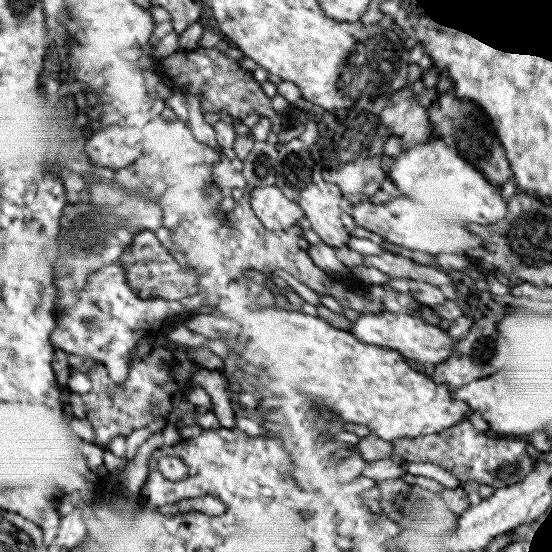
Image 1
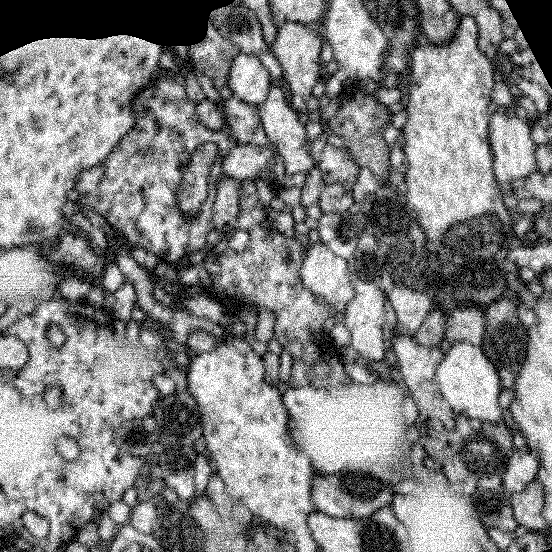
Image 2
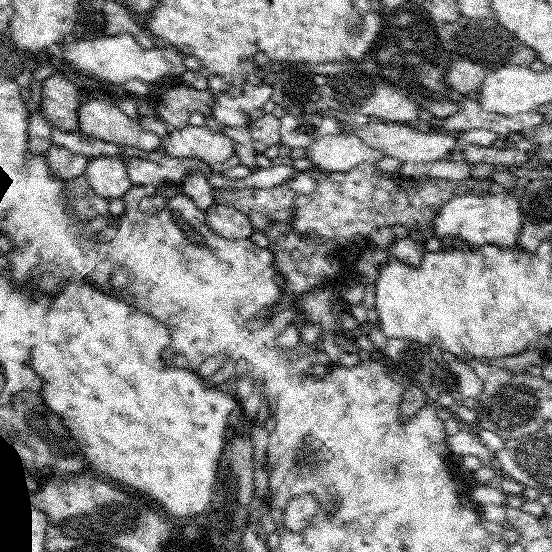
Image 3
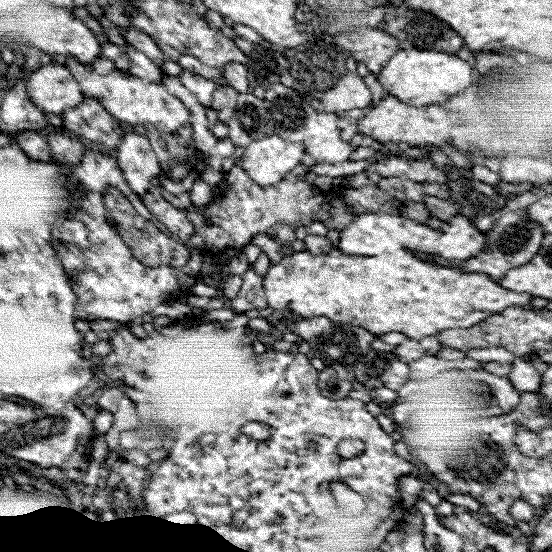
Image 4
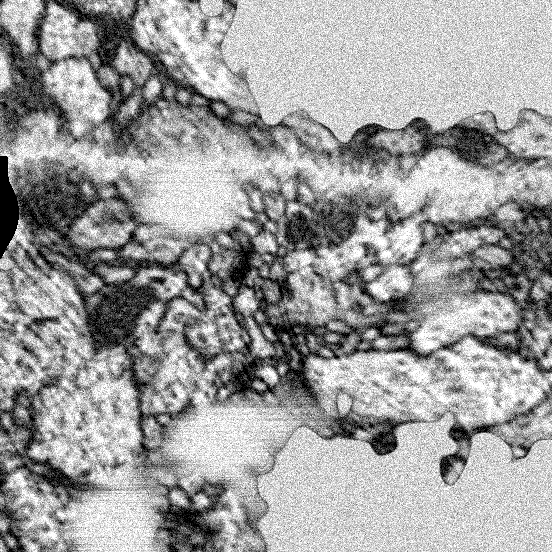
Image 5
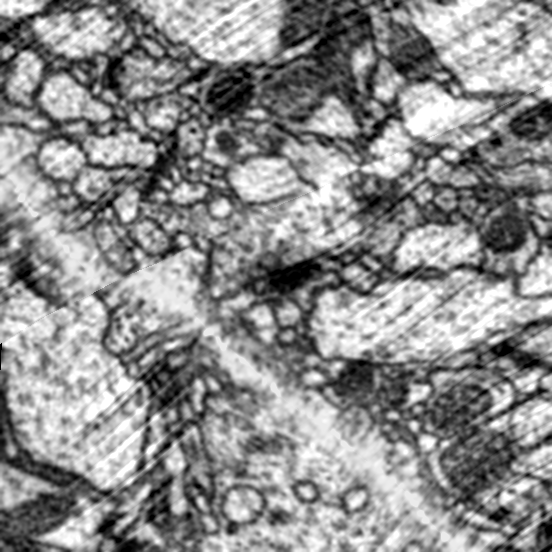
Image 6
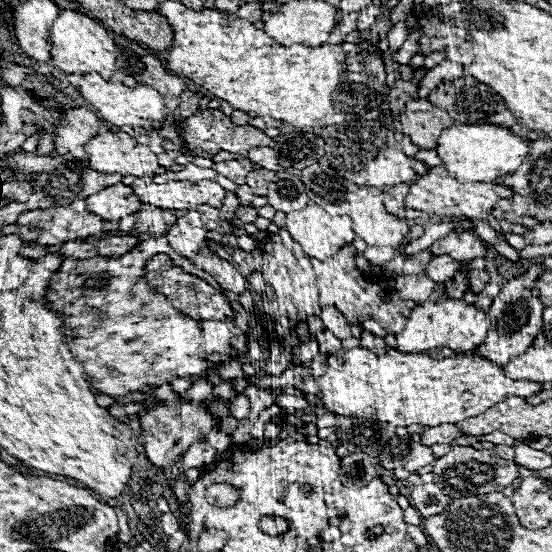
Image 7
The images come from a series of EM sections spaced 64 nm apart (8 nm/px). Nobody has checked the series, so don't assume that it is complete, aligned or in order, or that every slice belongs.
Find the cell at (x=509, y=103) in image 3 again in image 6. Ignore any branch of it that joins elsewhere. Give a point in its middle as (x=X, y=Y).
(x=427, y=112)

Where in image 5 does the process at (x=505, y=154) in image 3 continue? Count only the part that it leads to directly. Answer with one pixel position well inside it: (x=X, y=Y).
(x=456, y=245)

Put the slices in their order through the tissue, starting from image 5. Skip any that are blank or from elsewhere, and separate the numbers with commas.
5, 1, 4, 7, 2, 6, 3

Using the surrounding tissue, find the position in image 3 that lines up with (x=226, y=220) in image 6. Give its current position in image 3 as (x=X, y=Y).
(x=311, y=194)

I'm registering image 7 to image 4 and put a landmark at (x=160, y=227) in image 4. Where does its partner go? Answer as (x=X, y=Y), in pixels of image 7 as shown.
(x=211, y=282)

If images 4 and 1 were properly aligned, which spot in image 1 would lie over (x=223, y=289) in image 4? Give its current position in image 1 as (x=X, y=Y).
(x=224, y=332)

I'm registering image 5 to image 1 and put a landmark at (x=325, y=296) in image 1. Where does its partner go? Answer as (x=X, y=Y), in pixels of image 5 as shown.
(x=384, y=326)

